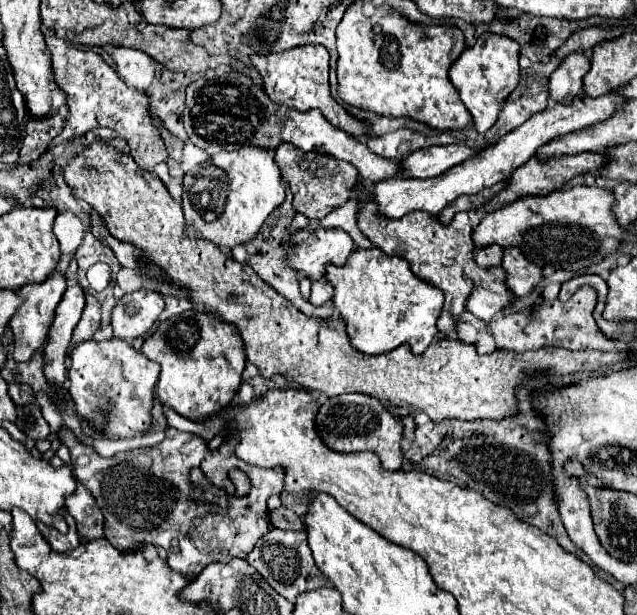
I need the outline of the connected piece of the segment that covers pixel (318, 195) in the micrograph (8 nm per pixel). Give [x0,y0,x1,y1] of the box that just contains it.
[275,144,357,220]

